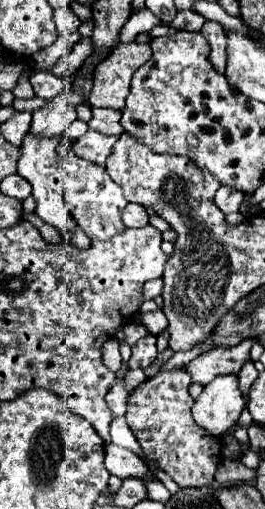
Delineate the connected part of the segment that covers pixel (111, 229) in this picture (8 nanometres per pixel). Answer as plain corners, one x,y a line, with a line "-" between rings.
69,137
61,139
59,155
63,159
61,167
67,171
65,205
67,205
67,211
73,215
73,219
77,221
77,225
83,227
91,239
109,239
109,237
121,233
125,229
125,225
121,223
121,211
127,205
121,187
109,179
103,165
95,165
95,163
89,163
85,159
73,155

